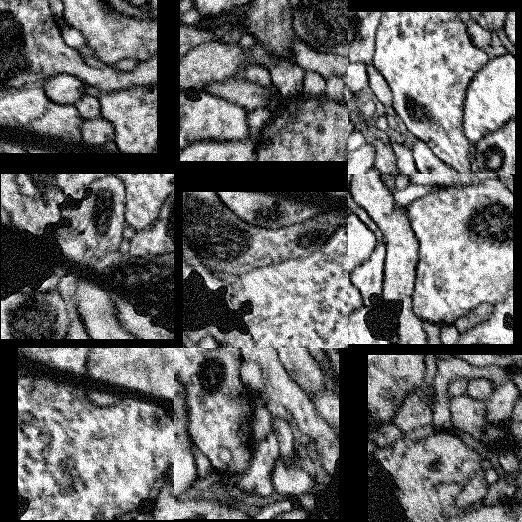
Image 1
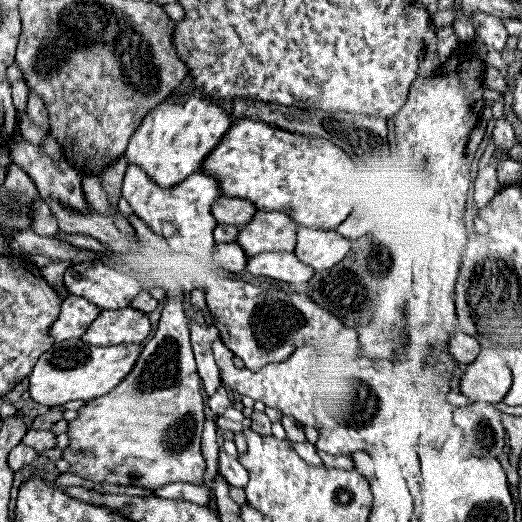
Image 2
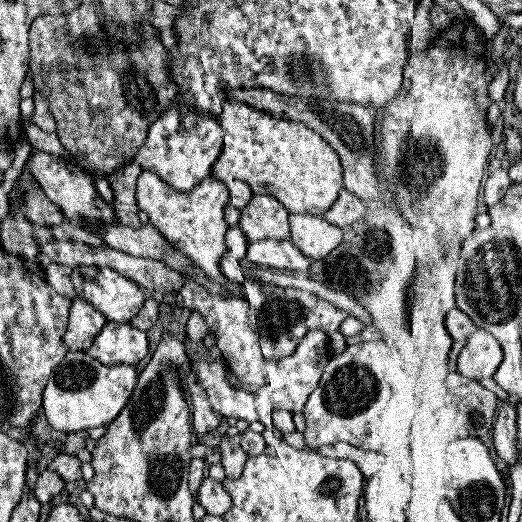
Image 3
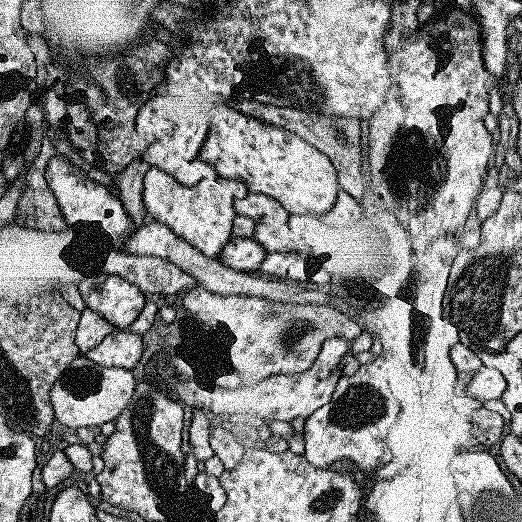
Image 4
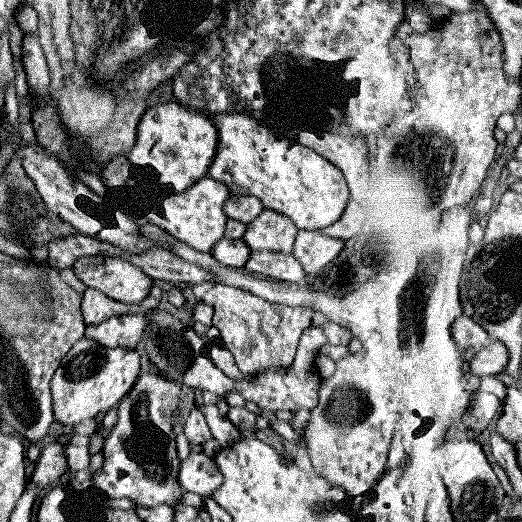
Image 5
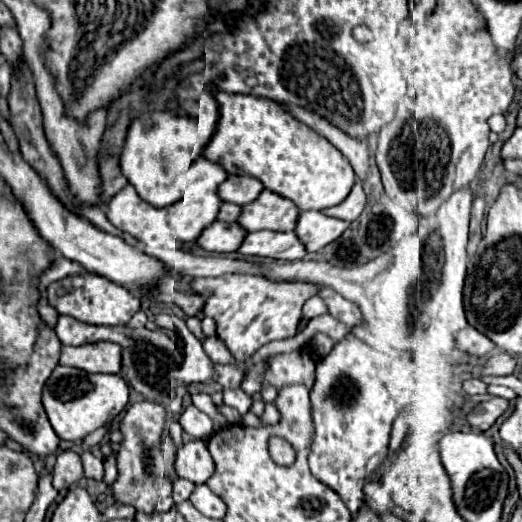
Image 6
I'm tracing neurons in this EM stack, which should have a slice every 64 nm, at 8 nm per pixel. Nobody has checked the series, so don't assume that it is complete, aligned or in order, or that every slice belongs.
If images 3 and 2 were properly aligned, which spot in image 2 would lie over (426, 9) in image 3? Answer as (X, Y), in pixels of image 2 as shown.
(433, 23)

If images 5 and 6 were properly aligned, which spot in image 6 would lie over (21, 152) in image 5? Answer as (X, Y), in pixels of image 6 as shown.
(8, 168)

